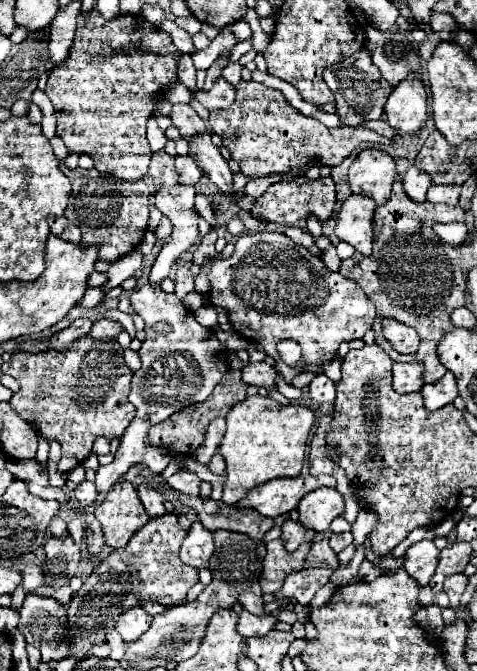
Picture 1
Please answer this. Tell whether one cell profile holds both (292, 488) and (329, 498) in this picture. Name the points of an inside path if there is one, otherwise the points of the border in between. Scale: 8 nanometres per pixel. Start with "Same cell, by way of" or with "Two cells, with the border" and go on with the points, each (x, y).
Two cells, with the border (297, 509), (298, 505), (300, 504), (300, 501), (308, 493), (310, 493), (310, 491), (314, 491), (314, 489), (320, 489), (320, 487), (336, 488)

